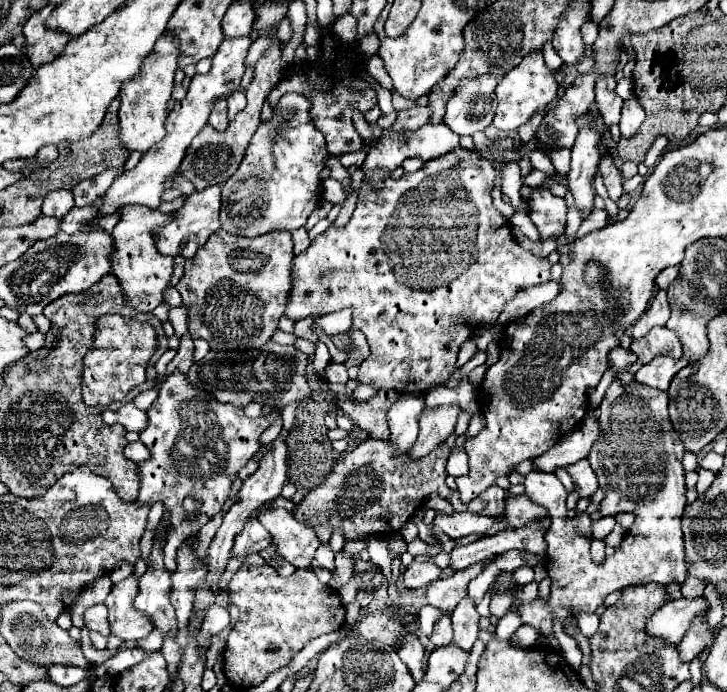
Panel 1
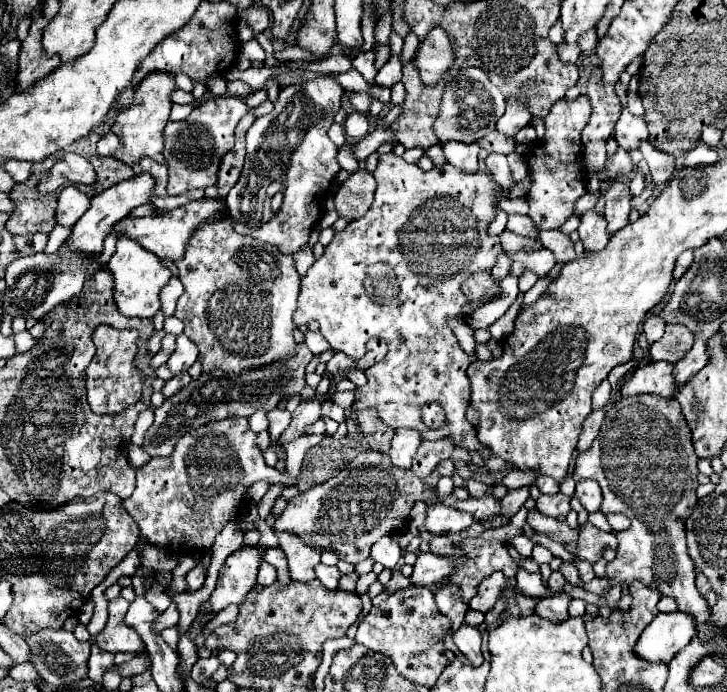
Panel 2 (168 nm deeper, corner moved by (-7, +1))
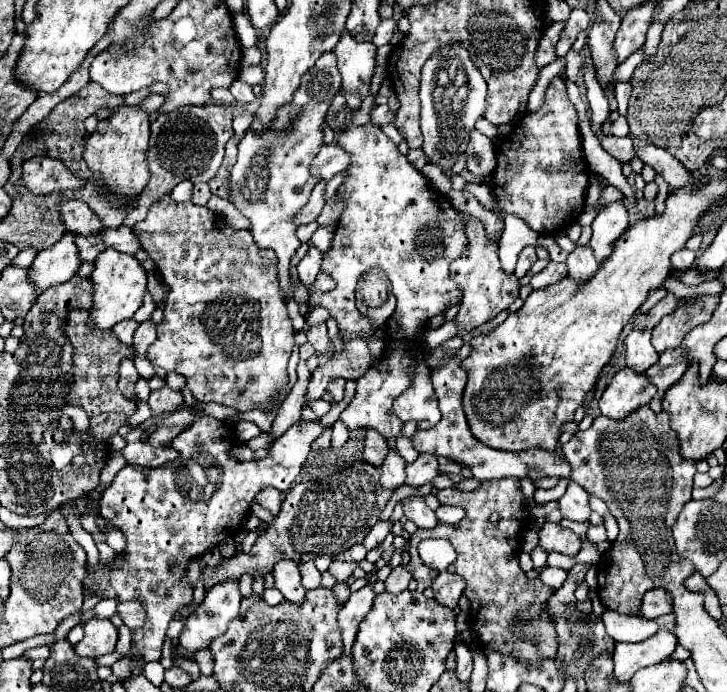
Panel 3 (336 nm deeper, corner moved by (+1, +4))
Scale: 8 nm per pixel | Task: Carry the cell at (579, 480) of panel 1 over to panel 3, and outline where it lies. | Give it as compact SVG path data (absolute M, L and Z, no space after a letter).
M569 481L565 495L557 501L561 517L571 519L571 521L587 521L591 515L587 499L589 499L589 495L577 483Z

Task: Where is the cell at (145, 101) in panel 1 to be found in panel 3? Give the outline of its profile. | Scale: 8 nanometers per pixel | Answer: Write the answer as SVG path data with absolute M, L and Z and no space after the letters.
M139 105L117 107L115 115L99 121L95 133L85 143L83 157L93 171L93 179L103 187L101 193L111 199L113 207L125 207L139 197L149 181L147 169L147 141L149 141L149 115Z

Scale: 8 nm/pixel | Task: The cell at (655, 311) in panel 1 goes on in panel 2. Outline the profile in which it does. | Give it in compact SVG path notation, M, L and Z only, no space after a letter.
M651 314L645 322L643 322L643 334L647 336L649 342L655 342L663 336L665 330L665 320L659 314Z

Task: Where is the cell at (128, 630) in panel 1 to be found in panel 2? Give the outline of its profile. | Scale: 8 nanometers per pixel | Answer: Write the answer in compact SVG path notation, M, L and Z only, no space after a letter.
M123 596L109 600L109 618L105 628L97 636L97 646L107 652L141 652L145 650L145 642L139 634L123 622L127 614L129 602Z

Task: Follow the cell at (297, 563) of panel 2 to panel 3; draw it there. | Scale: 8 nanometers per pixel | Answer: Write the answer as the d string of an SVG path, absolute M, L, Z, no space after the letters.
M283 559L283 563L277 563L273 569L275 587L283 593L285 601L289 603L303 603L305 601L305 589L301 587L301 575L297 571L297 563L289 563L289 559Z

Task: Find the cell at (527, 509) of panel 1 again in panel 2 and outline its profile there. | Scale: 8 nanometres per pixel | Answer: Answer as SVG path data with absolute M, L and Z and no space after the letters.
M537 508L529 510L527 514L527 524L537 532L543 534L551 540L557 540L561 544L569 542L569 540L577 540L577 528L569 528L567 522L561 522L557 518L549 518L545 514L541 514Z

